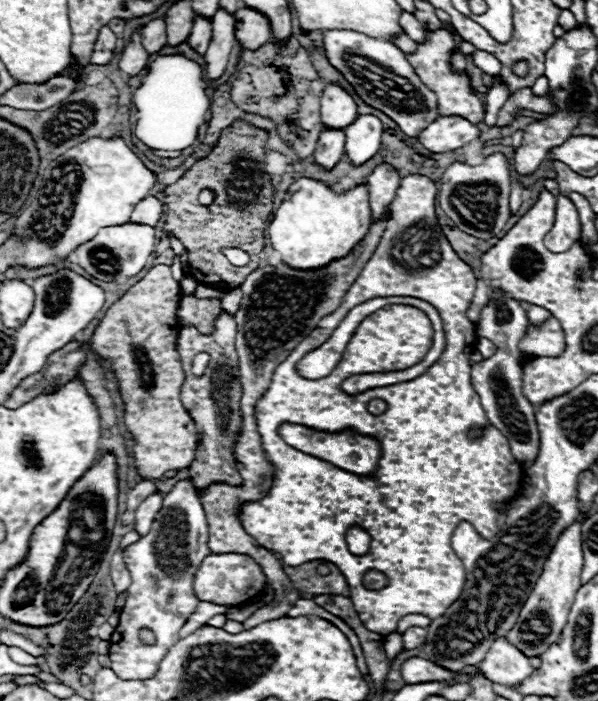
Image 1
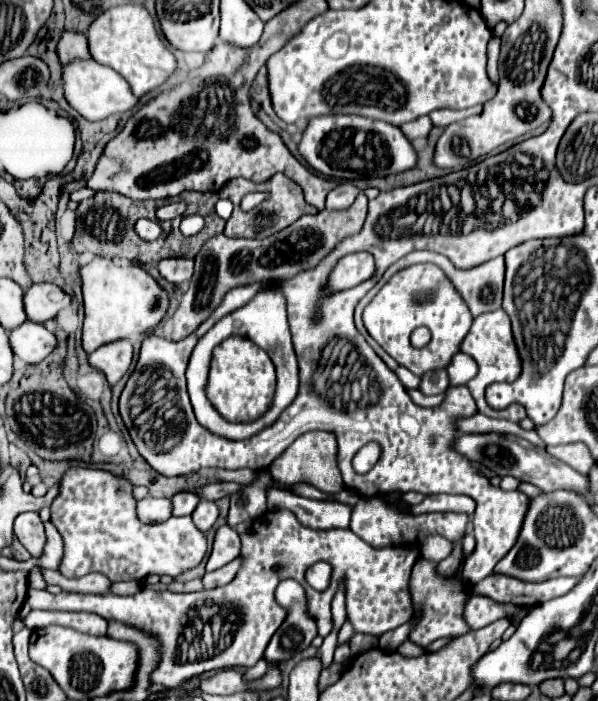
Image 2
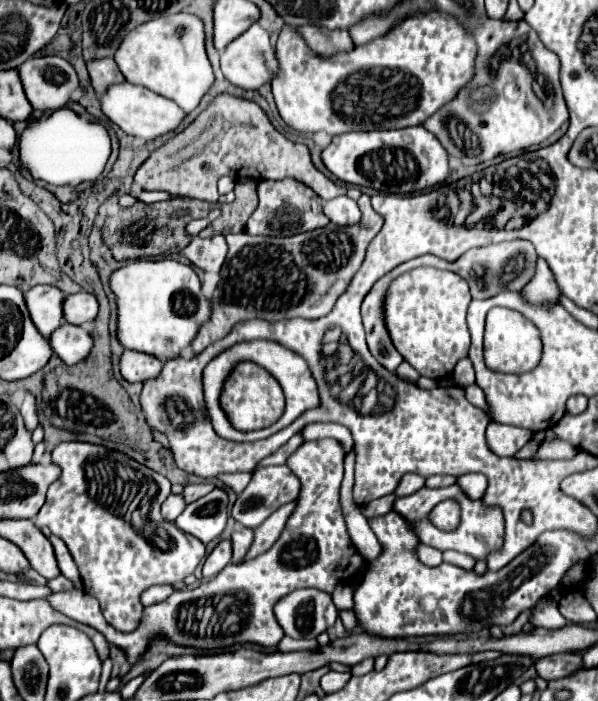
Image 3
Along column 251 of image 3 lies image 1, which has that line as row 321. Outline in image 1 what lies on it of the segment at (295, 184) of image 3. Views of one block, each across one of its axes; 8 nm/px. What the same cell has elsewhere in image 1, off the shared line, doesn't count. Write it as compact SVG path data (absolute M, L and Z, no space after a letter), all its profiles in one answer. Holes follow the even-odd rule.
M222 312L216 320L216 330L212 336L200 334L194 326L182 326L178 334L178 354L184 368L184 384L182 384L182 404L196 422L198 428L198 450L194 462L188 466L192 484L198 494L202 494L208 486L220 482L228 486L240 486L242 478L236 468L236 458L232 452L232 446L236 442L236 436L242 428L242 414L240 414L240 376L238 376L238 354L236 354L236 322L232 314ZM198 352L210 354L210 364L206 372L198 378L192 374L192 358Z

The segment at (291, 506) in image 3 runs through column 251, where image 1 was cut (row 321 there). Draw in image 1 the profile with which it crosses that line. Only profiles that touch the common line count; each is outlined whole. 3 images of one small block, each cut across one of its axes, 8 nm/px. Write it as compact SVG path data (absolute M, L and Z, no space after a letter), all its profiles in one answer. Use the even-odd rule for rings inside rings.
M556 318L544 322L540 330L528 328L526 336L520 342L520 350L530 352L534 356L560 356L564 352L564 346L564 330Z

